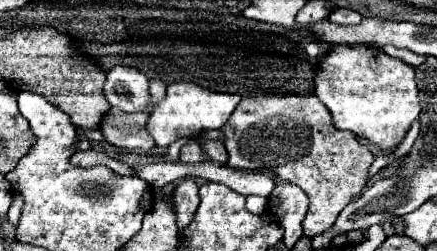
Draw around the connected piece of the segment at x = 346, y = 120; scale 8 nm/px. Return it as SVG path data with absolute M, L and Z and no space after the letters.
M337 45L333 51L329 51L327 59L321 63L321 69L317 71L315 95L331 111L337 129L353 131L357 137L367 139L367 141L375 143L379 149L385 149L385 151L395 149L403 141L411 123L421 113L415 69L409 67L407 63L403 63L403 61L397 61L397 59L389 57L387 53L381 53L379 47Z

